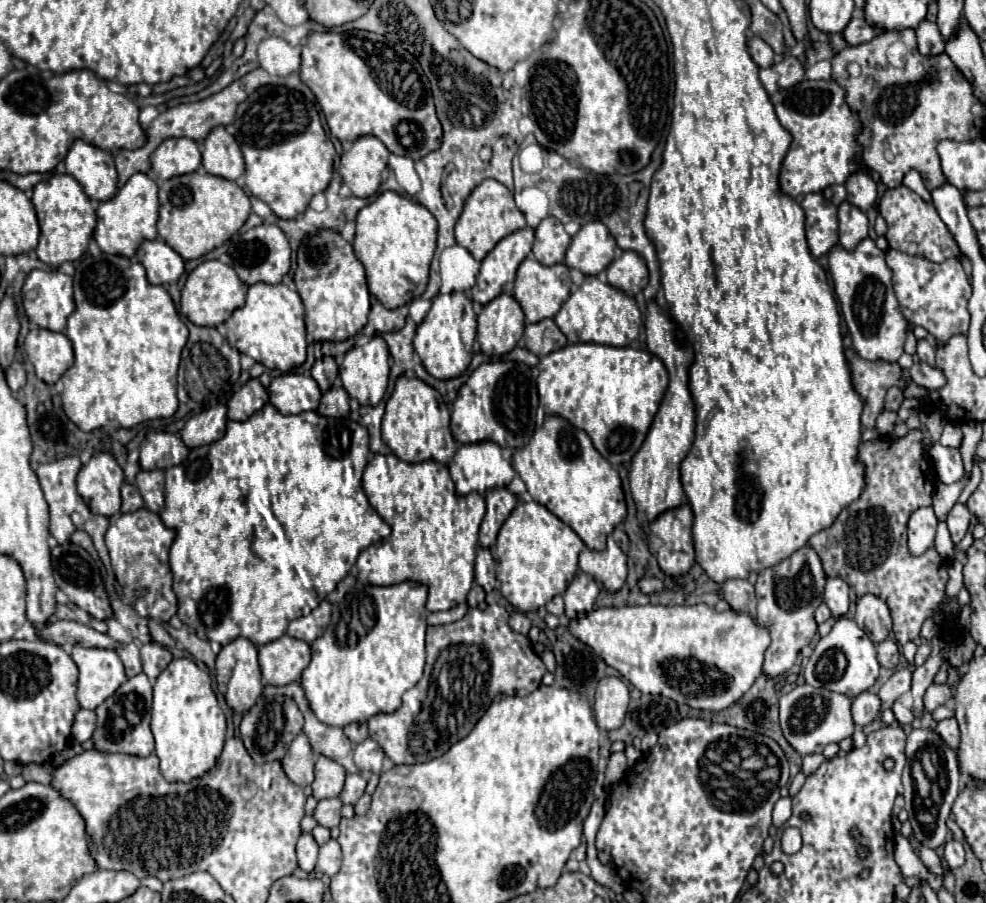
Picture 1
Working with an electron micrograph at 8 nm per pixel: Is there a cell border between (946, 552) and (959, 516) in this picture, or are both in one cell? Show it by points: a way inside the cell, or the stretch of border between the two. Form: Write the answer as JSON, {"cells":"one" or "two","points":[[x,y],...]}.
{"cells":"two","points":[[946,521],[954,547]]}

